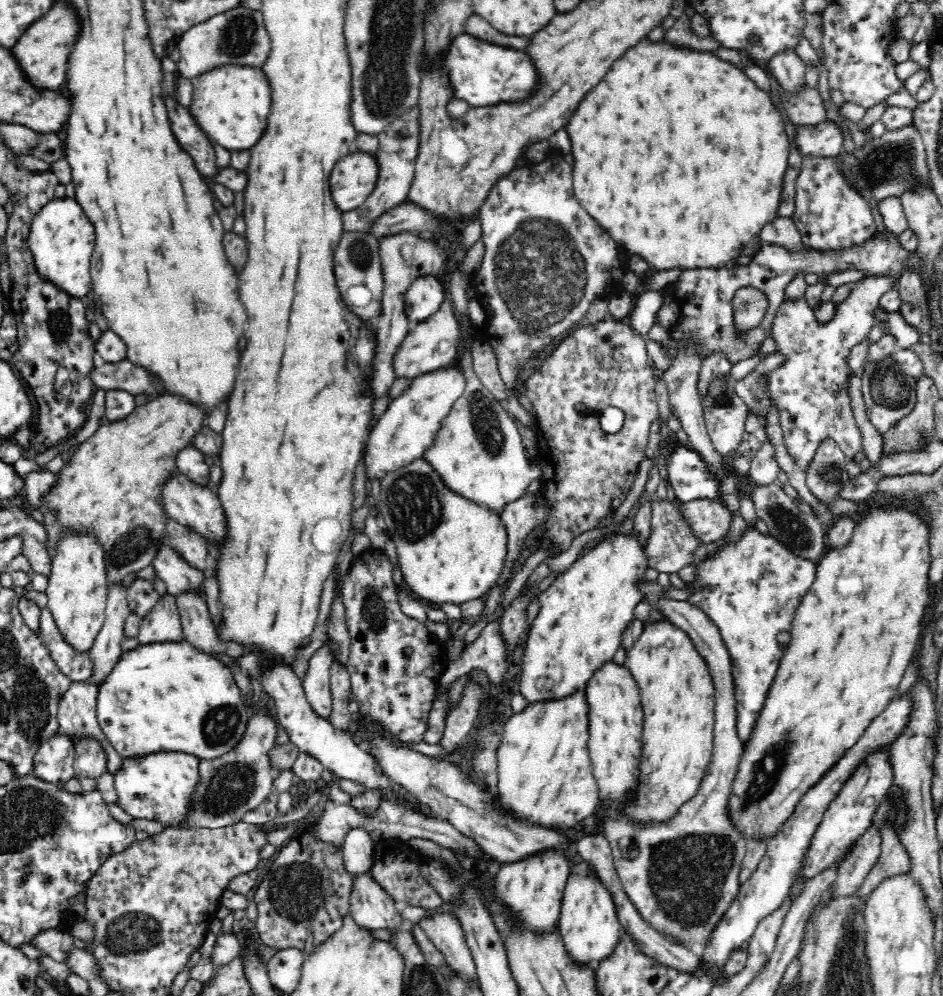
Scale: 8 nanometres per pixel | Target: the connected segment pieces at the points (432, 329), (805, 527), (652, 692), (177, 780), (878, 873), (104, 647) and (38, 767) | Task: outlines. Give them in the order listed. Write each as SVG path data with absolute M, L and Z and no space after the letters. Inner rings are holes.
M445 299L436 314L425 321L413 323L408 336L401 342L394 360L397 378L414 379L455 365L464 336L465 330L453 303Z
M750 472L737 474L737 476L738 496L742 499L748 497L752 501L758 518L768 526L769 534L788 550L817 563L827 548L824 544L825 531L818 519L814 515L799 510L793 500L786 495L778 480L763 485L754 483L750 477Z
M663 618L656 622L646 622L642 629L642 634L638 636L638 640L633 645L630 650L627 651L624 667L628 669L629 674L636 681L637 687L640 691L642 708L644 711L644 722L643 722L643 732L642 732L642 762L640 762L640 796L642 796L642 804L640 808L628 808L628 812L624 812L622 808L618 810L610 810L606 814L597 814L597 820L599 820L599 826L603 823L603 820L610 815L616 813L626 813L630 814L630 817L634 817L634 821L640 819L640 821L665 821L668 820L675 812L676 809L684 804L684 801L690 800L700 788L702 779L705 775L706 767L711 759L712 747L713 747L713 728L715 725L715 686L710 672L708 672L708 666L706 666L706 659L702 658L700 651L696 649L695 642L688 635L688 631L678 627L676 623L672 623L670 619Z
M156 752L148 754L146 758L134 758L123 760L122 768L114 774L114 784L118 791L118 805L126 813L140 820L155 820L160 829L180 826L190 816L190 810L194 810L194 796L200 786L200 759L184 752Z
M882 828L882 845L878 862L868 872L863 884L858 888L860 900L867 902L873 888L880 884L884 878L898 876L909 872L912 867L912 859L908 850L902 845L902 841L895 833L894 828Z
M121 581L110 583L107 588L105 619L90 650L90 657L94 661L94 676L90 682L98 686L121 657L121 645L128 635L124 621L131 613L127 604L126 586L122 586Z
M58 730L37 748L33 758L34 775L40 779L63 785L75 774L74 759L76 739Z

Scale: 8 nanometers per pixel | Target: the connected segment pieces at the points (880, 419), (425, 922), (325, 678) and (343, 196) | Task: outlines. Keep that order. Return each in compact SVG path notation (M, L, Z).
M892 355L880 362L866 364L860 378L866 414L880 435L897 426L916 407L918 381L904 373Z
M432 912L428 916L422 916L416 927L422 936L436 946L437 950L444 953L446 963L453 970L459 970L465 976L465 980L477 977L475 962L468 948L463 928L456 917L449 913Z
M325 644L312 654L308 669L302 680L309 706L321 718L328 719L332 714L333 698L329 681L331 654Z
M354 152L335 164L330 176L332 198L342 212L364 204L374 192L380 167L370 152Z

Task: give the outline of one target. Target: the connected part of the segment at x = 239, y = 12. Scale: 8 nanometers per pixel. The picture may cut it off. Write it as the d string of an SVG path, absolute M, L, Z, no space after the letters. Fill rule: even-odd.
M242 5L190 27L175 46L179 52L178 72L186 78L196 78L224 65L261 68L269 53L269 36L260 12Z

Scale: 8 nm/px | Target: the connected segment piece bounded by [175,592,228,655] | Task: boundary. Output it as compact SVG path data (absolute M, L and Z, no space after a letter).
M180 594L175 603L183 626L185 641L199 651L212 654L228 654L228 646L218 631L218 626L210 617L204 596Z

